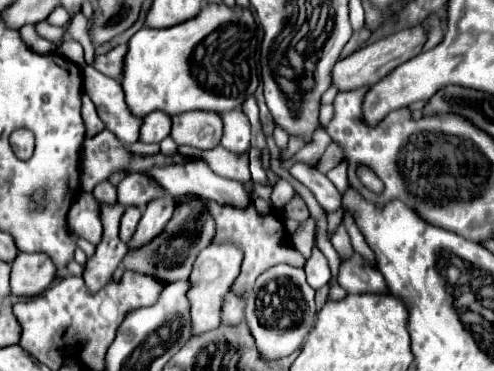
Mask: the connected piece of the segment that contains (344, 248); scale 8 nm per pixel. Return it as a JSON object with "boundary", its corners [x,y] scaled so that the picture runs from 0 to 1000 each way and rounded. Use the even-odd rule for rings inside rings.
{"boundary":[[[690,598],[690,609],[678,620],[670,652],[674,652],[674,668],[682,674],[682,685],[690,690],[690,706],[702,706],[702,701],[715,690],[715,663],[711,663],[711,647],[706,647],[706,631],[702,631],[694,598]]]}

